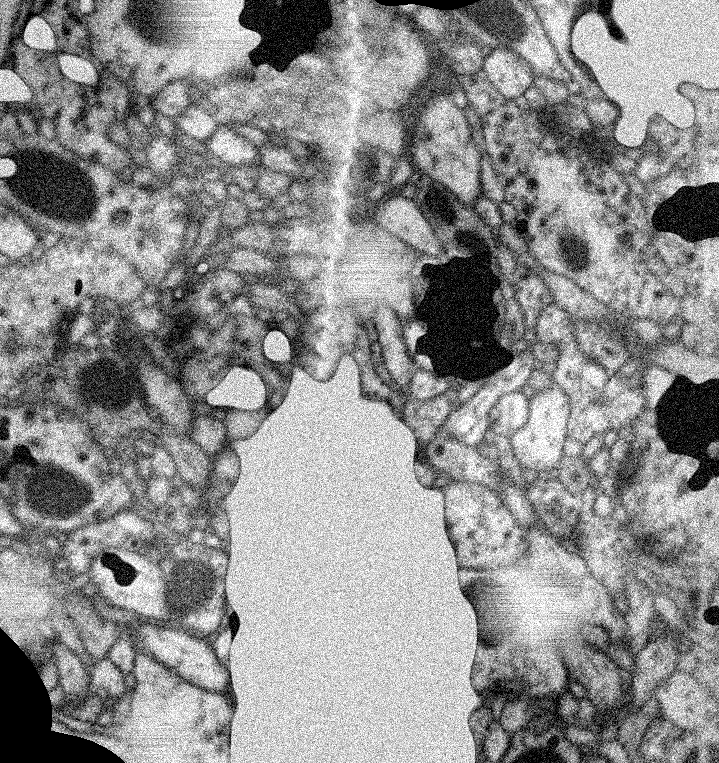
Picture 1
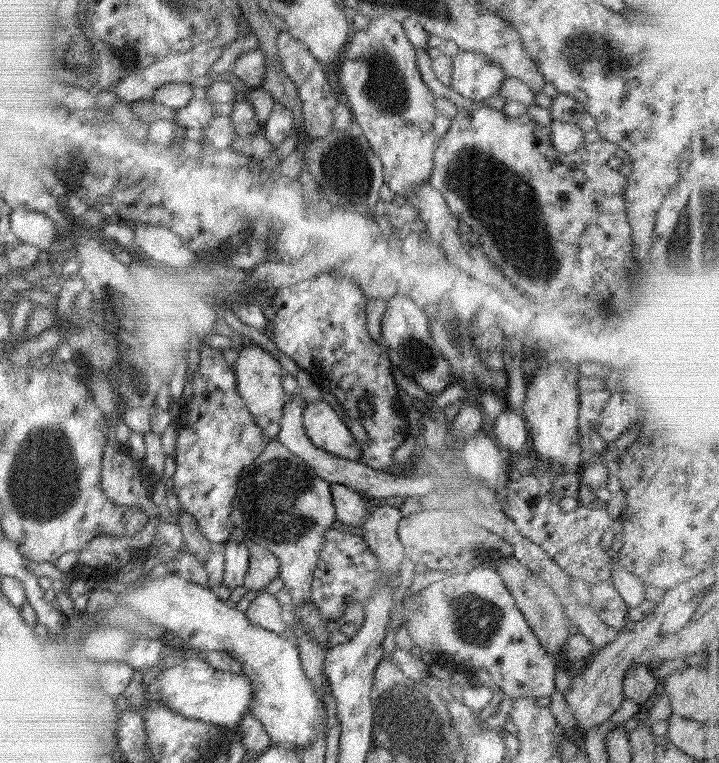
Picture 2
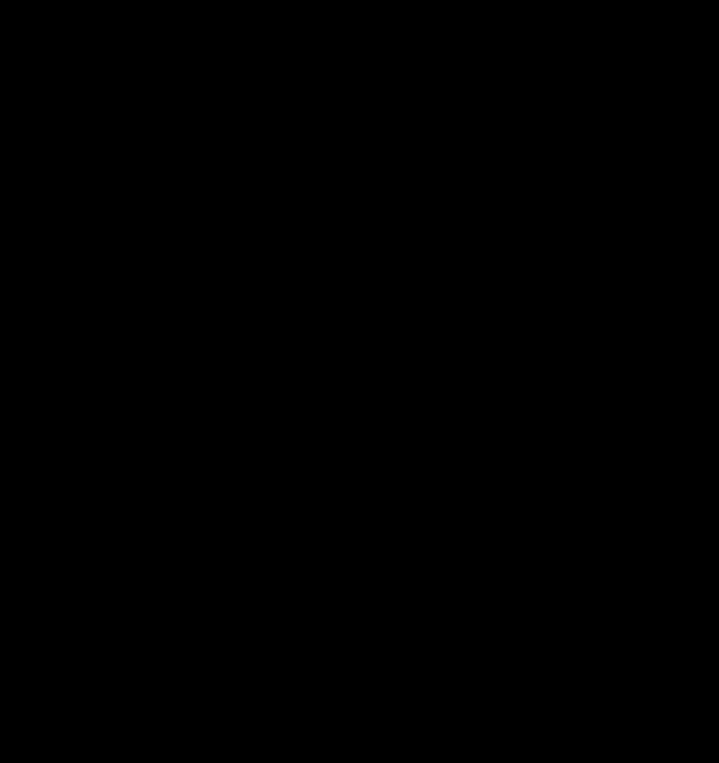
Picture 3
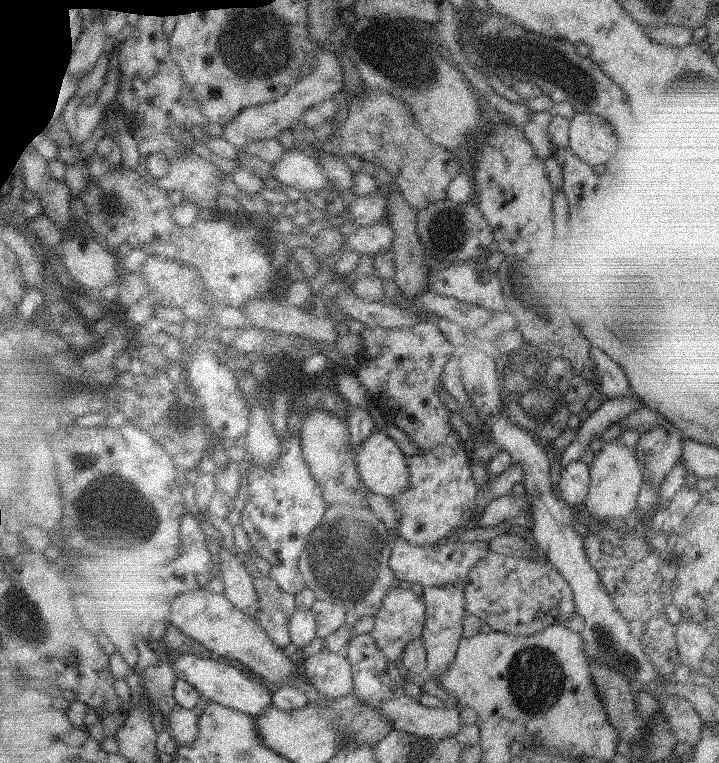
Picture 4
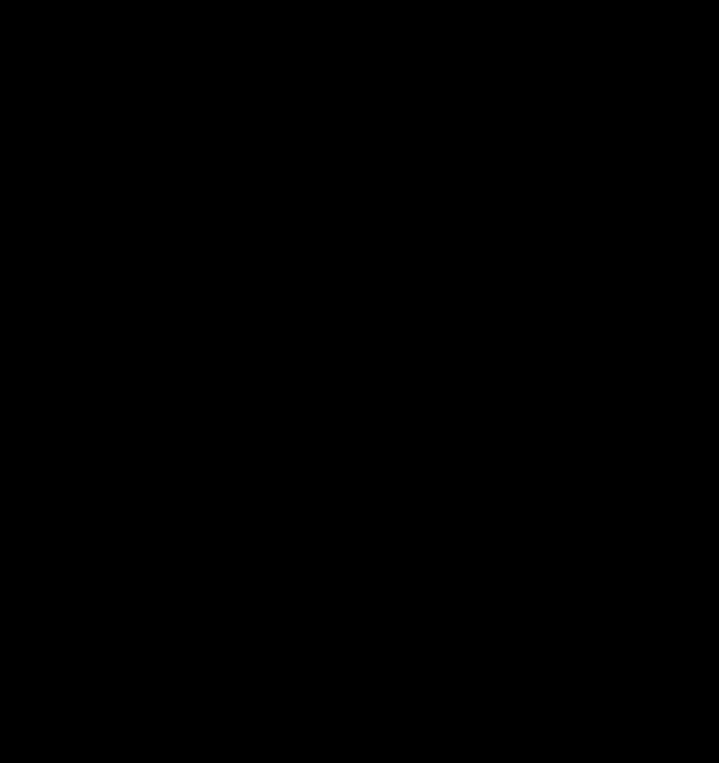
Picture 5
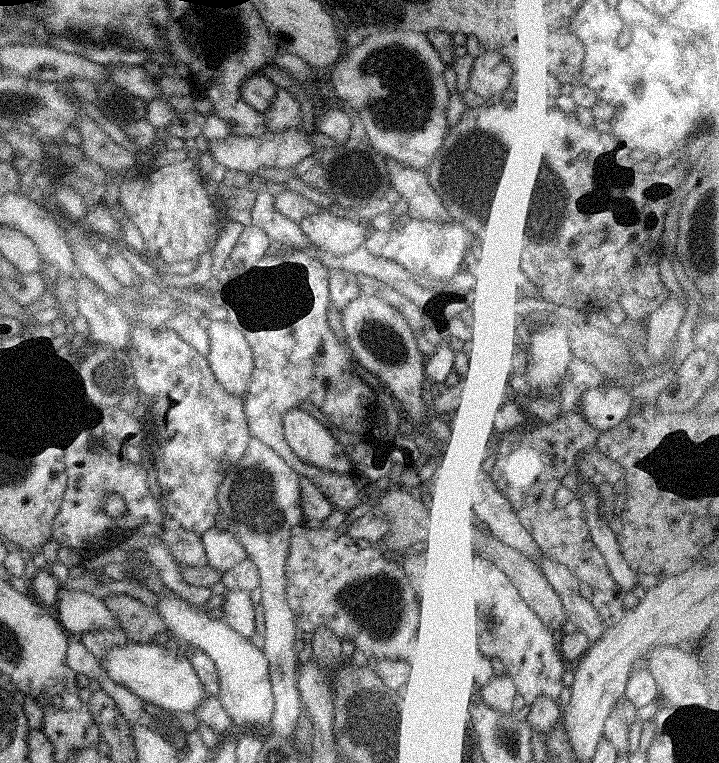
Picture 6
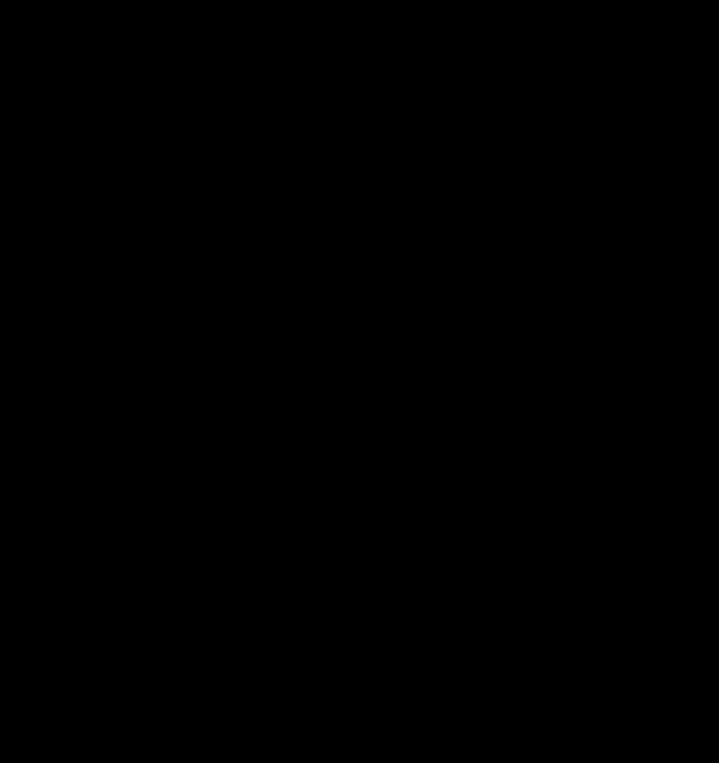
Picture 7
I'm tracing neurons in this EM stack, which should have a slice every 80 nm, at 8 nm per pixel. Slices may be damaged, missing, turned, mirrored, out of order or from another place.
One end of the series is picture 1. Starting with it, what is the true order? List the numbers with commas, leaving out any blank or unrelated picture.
1, 4, 2, 6

